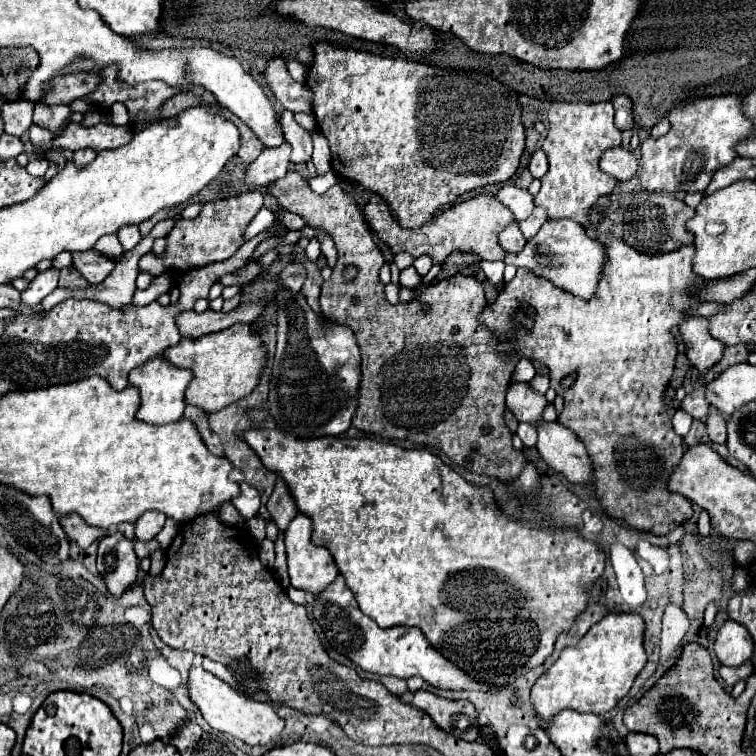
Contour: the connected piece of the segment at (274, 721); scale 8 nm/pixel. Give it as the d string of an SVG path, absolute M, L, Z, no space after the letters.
M195 666L189 672L189 698L201 710L203 718L207 720L207 724L211 728L215 728L219 732L227 732L227 734L243 740L249 746L269 744L285 728L283 718L279 718L277 712L269 704L253 702L245 694L241 694L237 688L233 688L231 684L219 680L217 676L213 676L211 672L203 670L201 666Z

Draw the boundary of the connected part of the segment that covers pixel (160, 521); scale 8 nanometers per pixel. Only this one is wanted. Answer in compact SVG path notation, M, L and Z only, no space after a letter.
M145 512L137 522L135 522L135 538L137 540L141 540L141 542L149 542L149 540L153 540L159 532L161 532L161 528L163 528L163 524L165 524L165 514L161 514L161 512Z

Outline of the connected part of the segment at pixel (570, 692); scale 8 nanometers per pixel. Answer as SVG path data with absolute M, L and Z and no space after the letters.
M607 614L601 622L589 628L577 646L565 648L557 662L537 678L531 688L531 704L535 714L543 722L551 722L563 708L603 716L629 694L633 680L645 662L643 618L637 614Z

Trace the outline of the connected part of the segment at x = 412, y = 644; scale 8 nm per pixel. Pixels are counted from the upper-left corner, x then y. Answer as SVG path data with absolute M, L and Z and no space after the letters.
M339 574L323 592L315 596L311 614L317 630L329 642L329 646L339 654L347 656L357 666L361 666L365 672L389 674L405 680L411 676L421 676L427 684L449 690L493 690L491 686L473 680L455 664L445 660L433 646L427 644L419 628L407 626L395 626L387 630L377 628L377 622L359 610L353 592L345 584L343 574Z

